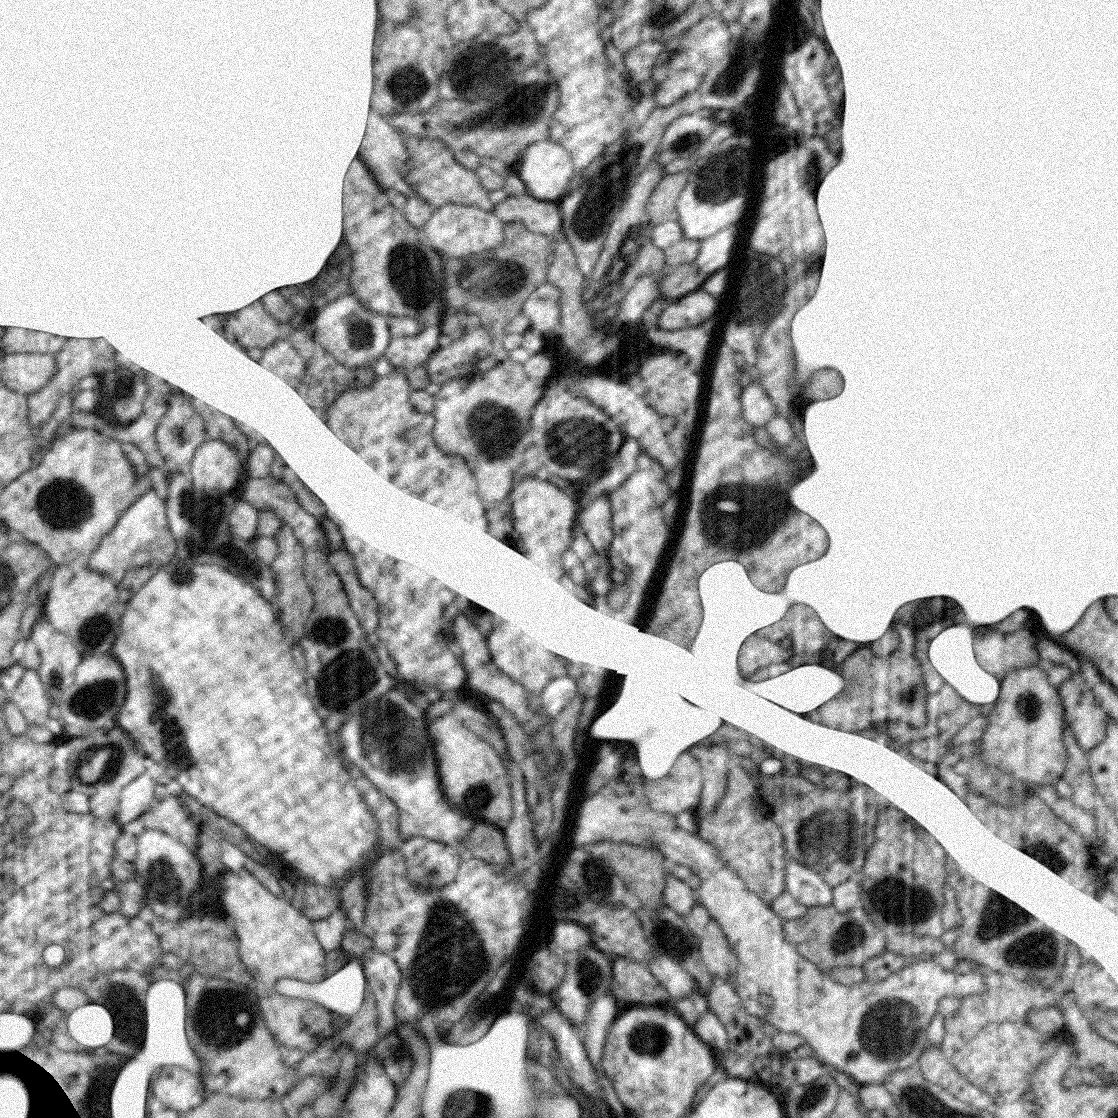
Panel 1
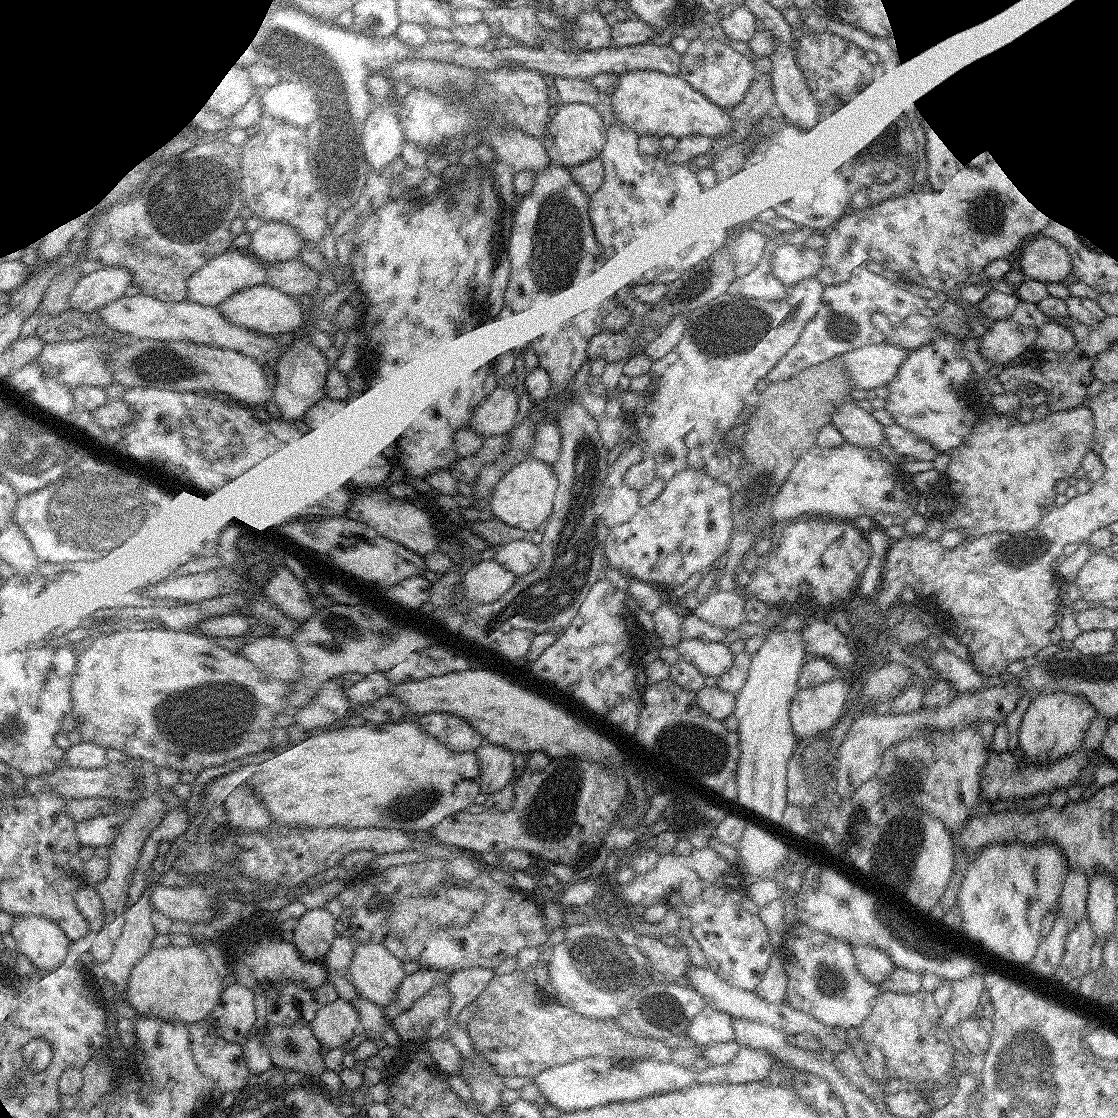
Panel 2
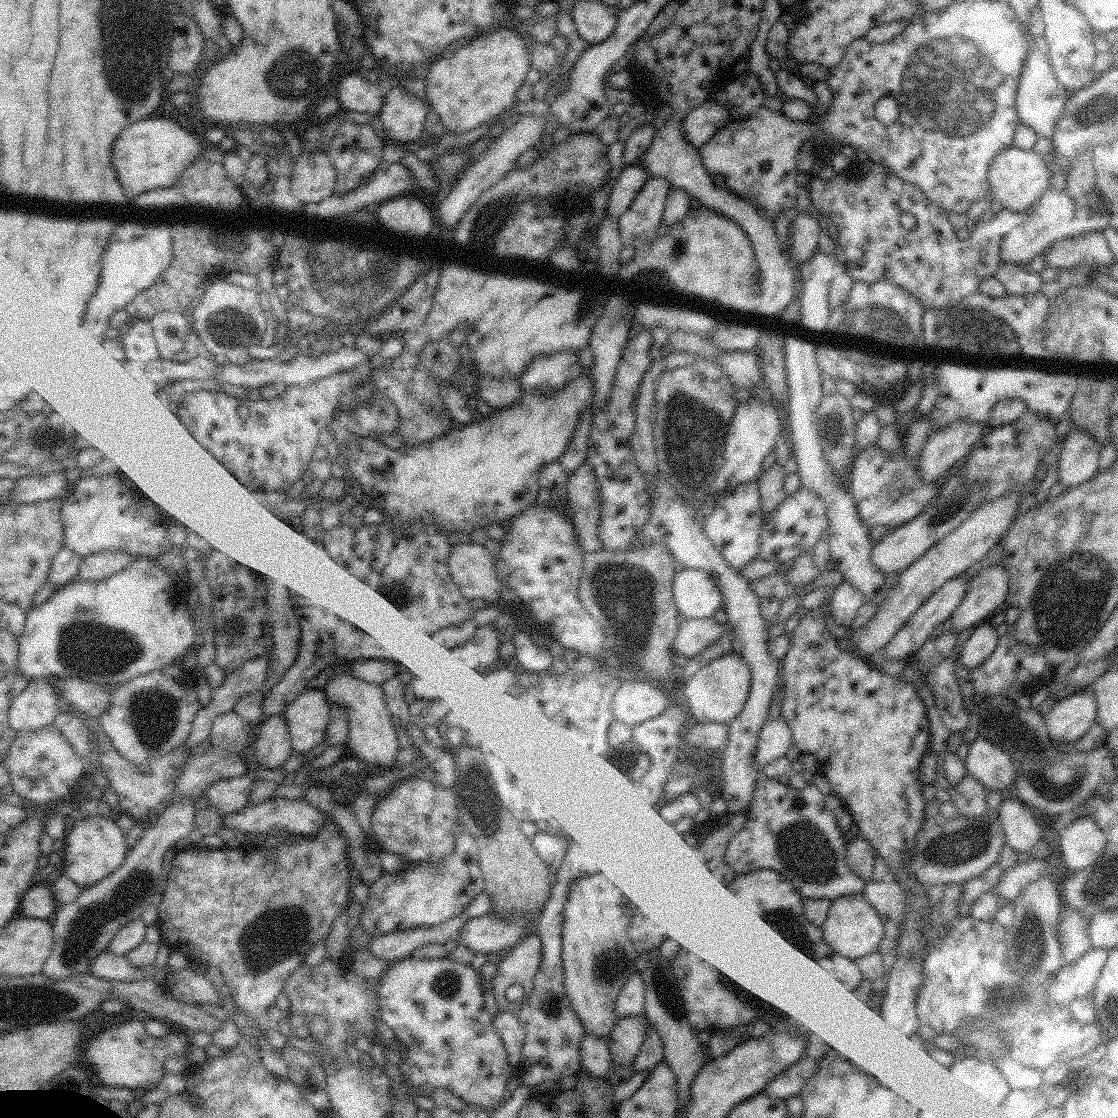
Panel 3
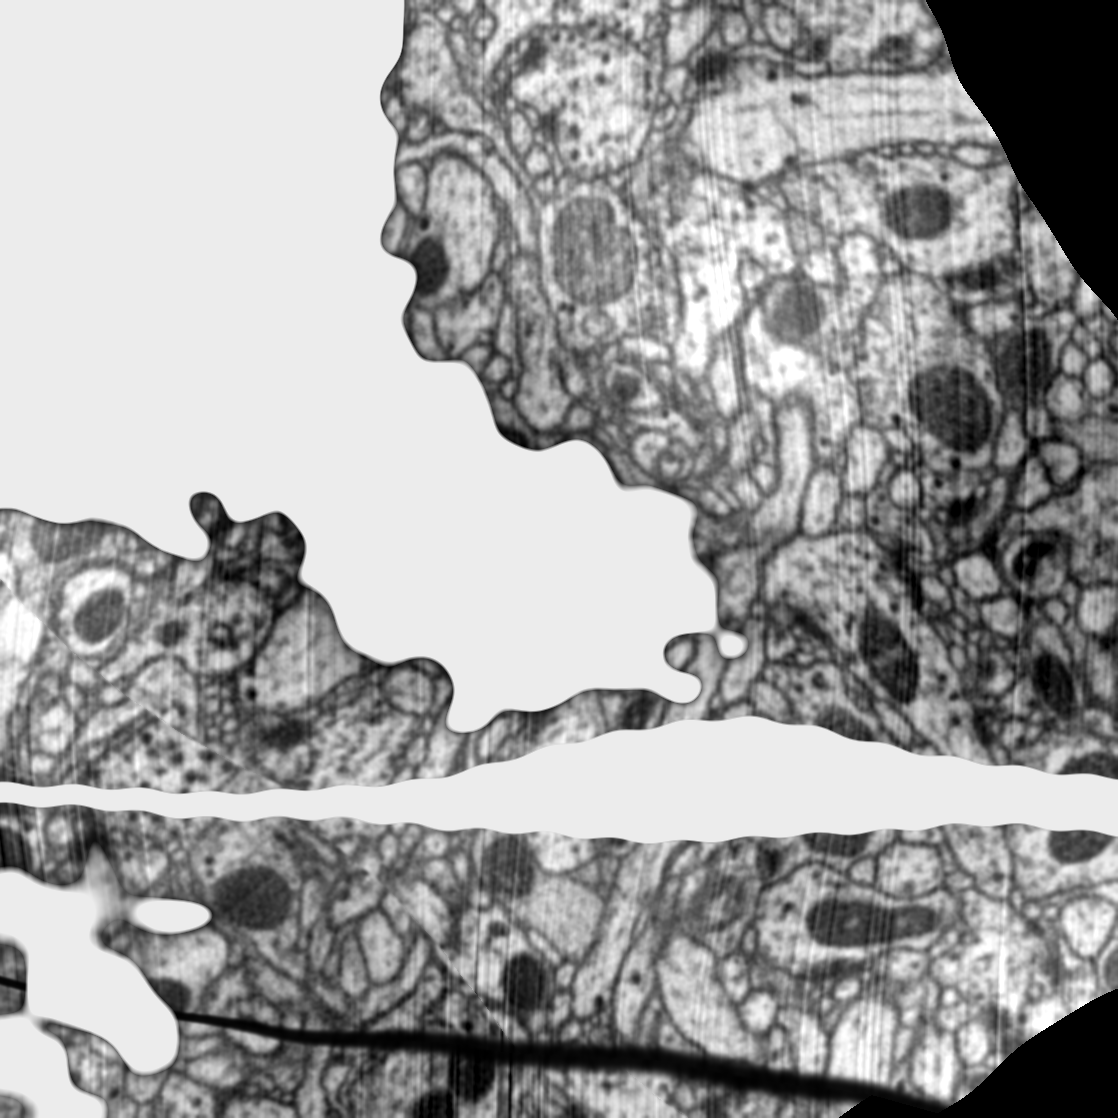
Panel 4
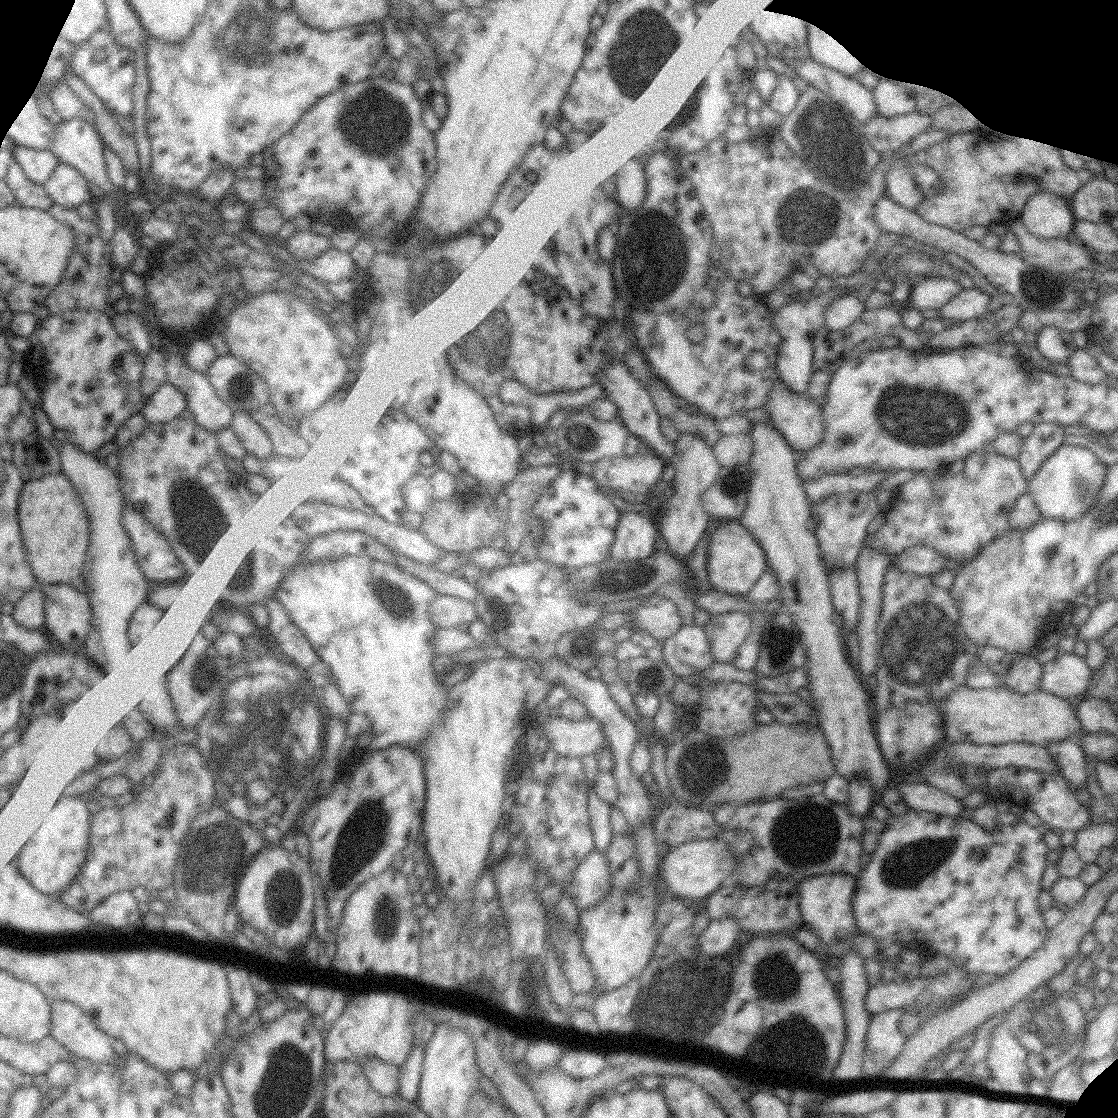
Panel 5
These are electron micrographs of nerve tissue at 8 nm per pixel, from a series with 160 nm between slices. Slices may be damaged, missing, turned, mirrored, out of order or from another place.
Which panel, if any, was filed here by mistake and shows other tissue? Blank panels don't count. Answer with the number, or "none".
1

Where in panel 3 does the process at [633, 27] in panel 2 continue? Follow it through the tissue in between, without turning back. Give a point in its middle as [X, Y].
[872, 737]

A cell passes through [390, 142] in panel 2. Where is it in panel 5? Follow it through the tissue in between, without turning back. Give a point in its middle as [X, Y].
[933, 293]

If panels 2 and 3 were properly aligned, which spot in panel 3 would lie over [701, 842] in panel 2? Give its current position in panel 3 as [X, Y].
[306, 482]

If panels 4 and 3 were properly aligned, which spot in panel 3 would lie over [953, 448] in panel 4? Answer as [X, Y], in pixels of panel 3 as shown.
[1041, 639]

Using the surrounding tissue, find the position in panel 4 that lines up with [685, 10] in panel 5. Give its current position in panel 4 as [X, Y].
[990, 206]

